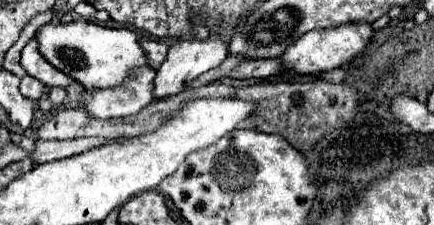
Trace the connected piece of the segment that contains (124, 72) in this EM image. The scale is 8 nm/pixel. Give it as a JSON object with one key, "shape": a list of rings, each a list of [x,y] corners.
{"shape":[[[75,20],[71,24],[45,24],[35,34],[39,52],[71,80],[83,88],[113,88],[125,82],[135,68],[147,66],[145,50],[139,44],[139,36],[127,28],[105,28],[87,20]]]}

